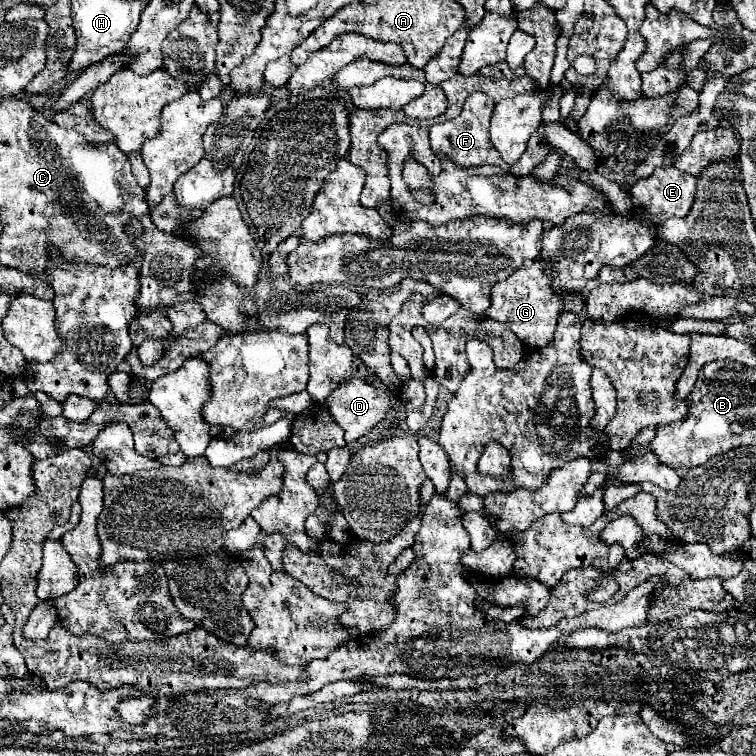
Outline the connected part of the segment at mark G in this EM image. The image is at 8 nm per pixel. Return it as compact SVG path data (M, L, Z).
M537 258L521 266L517 272L513 272L513 276L495 284L495 288L491 290L491 306L487 310L489 318L503 320L524 346L535 350L551 343L561 312L571 311L578 315L585 304L582 296L560 292L555 294L551 286L551 272L547 272L547 268L551 266L547 266L545 260Z

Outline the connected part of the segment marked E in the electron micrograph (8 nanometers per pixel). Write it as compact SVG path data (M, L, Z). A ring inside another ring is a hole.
M657 168L647 180L639 180L639 184L633 184L629 188L631 202L635 210L651 220L653 224L663 224L671 216L687 216L689 208L693 204L693 194L695 194L695 176L679 172L677 168Z

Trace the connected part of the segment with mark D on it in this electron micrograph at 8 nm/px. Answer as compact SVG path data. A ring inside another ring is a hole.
M353 378L345 384L341 384L337 390L331 392L331 396L327 398L327 406L331 416L335 418L335 422L345 430L345 442L351 444L355 440L359 440L361 436L365 436L377 422L381 422L387 414L387 406L395 404L395 396L389 394L387 390L377 390L375 386L367 384L365 380Z

